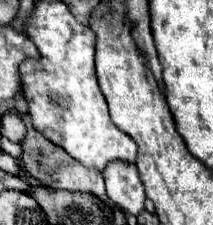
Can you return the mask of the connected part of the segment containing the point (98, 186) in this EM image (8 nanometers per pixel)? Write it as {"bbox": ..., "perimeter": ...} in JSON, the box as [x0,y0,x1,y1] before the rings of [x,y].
{"bbox":[21,116,118,209],"perimeter":[[[23,116],[23,122],[27,126],[27,138],[21,142],[23,146],[23,158],[21,158],[21,166],[35,178],[39,180],[43,186],[53,188],[53,190],[67,190],[67,192],[93,192],[105,201],[113,209],[118,206],[111,202],[106,195],[105,184],[103,184],[103,176],[97,170],[89,170],[83,164],[79,164],[77,160],[73,160],[63,148],[55,146],[53,142],[49,142],[45,136],[41,136],[37,130],[33,130],[31,126],[31,118]]]}

